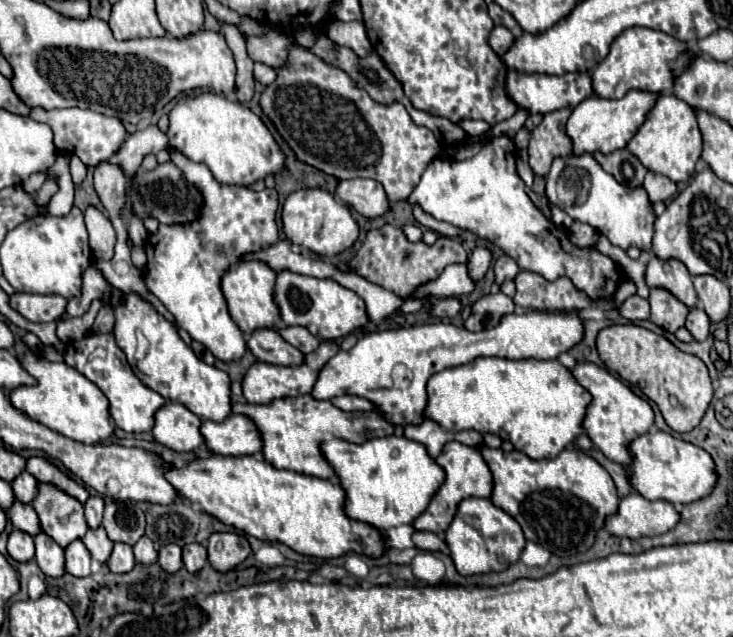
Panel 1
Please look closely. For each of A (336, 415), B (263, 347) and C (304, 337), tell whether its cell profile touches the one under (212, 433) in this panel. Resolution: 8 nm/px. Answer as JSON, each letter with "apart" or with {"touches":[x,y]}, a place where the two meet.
{"A":{"touches":[255,425]},"B":"apart","C":"apart"}

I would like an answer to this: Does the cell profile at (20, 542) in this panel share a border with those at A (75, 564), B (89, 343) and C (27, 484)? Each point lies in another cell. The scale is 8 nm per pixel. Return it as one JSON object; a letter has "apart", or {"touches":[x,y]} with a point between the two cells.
{"A":"apart","B":"apart","C":"apart"}

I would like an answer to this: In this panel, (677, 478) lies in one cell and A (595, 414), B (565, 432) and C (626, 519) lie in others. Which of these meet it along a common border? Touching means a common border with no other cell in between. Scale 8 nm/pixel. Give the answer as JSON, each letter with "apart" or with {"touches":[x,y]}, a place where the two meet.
{"A":{"touches":[631,444]},"B":"apart","C":{"touches":[650,499]}}

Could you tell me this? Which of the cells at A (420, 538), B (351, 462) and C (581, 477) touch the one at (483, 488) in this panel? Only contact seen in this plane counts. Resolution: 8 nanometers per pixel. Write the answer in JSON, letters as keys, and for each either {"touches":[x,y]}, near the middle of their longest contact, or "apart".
{"A":{"touches":[429,531]},"B":{"touches":[436,491]},"C":{"touches":[489,469]}}

